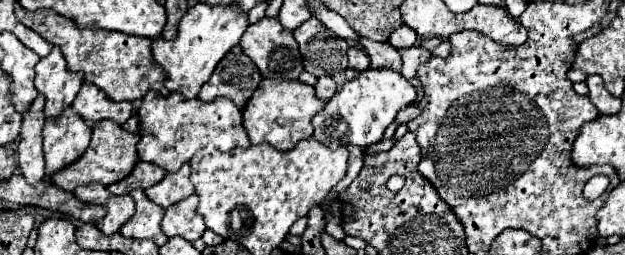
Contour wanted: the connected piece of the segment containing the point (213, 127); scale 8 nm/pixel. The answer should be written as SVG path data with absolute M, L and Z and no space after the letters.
M149 92L141 100L141 108L137 114L141 118L141 142L137 144L139 160L157 164L165 172L177 172L181 164L189 162L195 152L205 146L215 146L221 152L229 152L237 146L251 146L243 128L241 110L225 98L217 98L215 102L203 102L199 98L183 100L177 92L169 94L169 98Z

